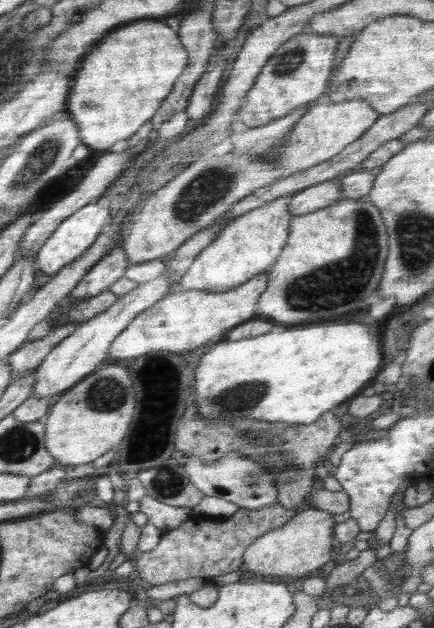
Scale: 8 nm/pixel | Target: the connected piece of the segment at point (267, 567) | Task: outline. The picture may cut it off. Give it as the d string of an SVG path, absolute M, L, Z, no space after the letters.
M305 505L300 513L282 527L266 532L245 549L243 565L246 573L284 581L308 577L331 559L331 535L335 525L332 513Z

